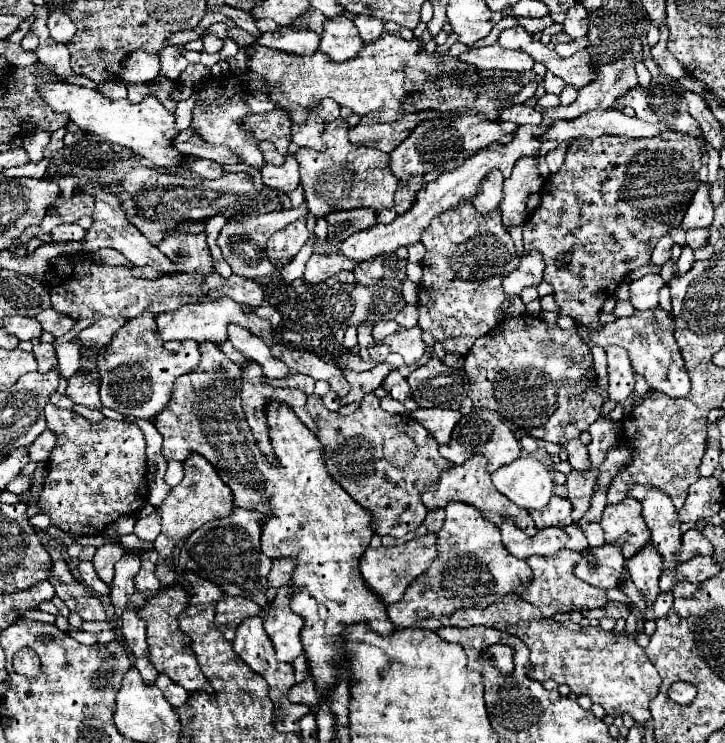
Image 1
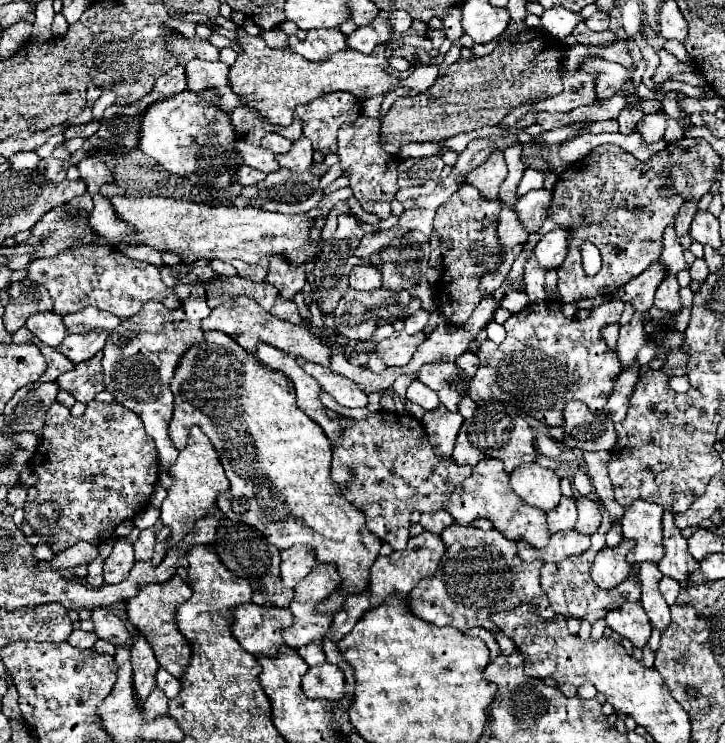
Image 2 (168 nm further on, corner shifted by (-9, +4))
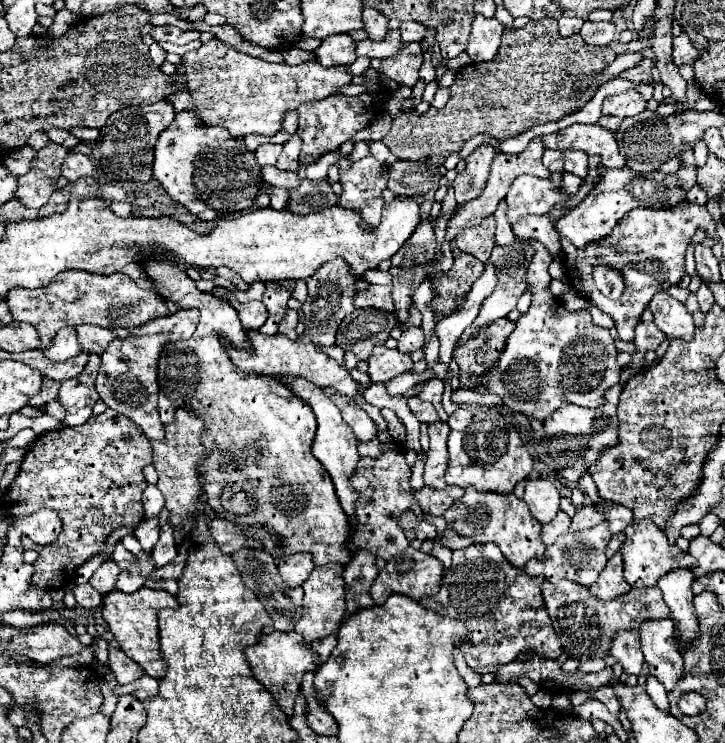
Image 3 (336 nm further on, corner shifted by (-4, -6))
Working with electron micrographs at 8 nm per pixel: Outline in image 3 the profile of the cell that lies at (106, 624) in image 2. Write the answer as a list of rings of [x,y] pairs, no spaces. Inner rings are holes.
[[[110,648],[110,670],[120,684],[130,684],[144,676],[144,670],[118,648]]]

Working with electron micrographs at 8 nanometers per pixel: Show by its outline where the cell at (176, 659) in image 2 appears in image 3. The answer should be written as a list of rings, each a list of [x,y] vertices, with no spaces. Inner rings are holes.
[[[140,588],[132,594],[126,592],[110,592],[104,596],[102,604],[102,618],[108,624],[108,630],[114,634],[120,650],[128,654],[136,664],[144,668],[144,672],[156,680],[166,676],[166,662],[160,656],[160,642],[158,642],[158,610],[162,608],[178,608],[178,602],[172,594],[154,588]]]

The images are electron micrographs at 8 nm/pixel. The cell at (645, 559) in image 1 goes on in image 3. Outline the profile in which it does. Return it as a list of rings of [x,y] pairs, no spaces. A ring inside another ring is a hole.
[[[648,620],[640,628],[642,652],[650,666],[650,676],[672,692],[680,676],[684,676],[684,662],[674,644],[672,620]]]

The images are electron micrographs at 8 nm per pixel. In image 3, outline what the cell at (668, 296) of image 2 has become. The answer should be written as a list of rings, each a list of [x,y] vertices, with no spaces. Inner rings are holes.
[[[660,292],[652,298],[650,310],[654,314],[656,326],[666,334],[668,340],[672,338],[692,340],[696,326],[692,314],[686,310],[682,302],[674,300],[668,292]]]

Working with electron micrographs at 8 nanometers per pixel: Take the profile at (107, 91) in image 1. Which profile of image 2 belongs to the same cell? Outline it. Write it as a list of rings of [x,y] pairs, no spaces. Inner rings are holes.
[[[105,90],[103,94],[101,94],[101,98],[95,102],[95,106],[93,106],[93,118],[97,118],[97,120],[101,120],[103,118],[103,112],[113,104],[117,100],[117,94],[113,94],[113,90]]]

